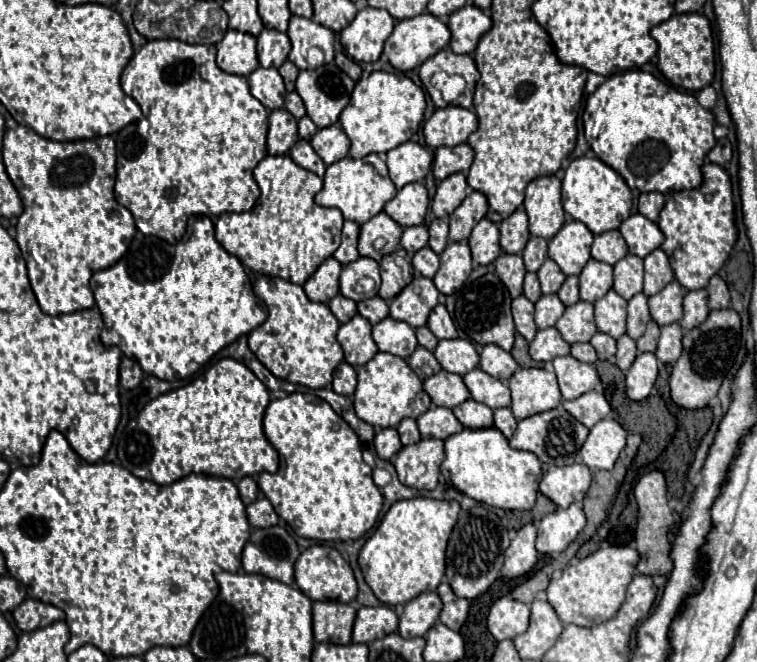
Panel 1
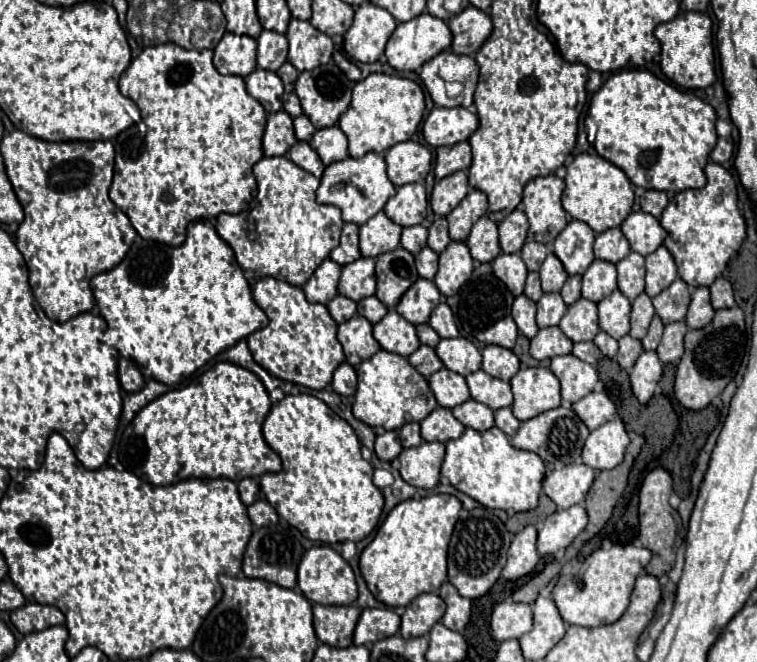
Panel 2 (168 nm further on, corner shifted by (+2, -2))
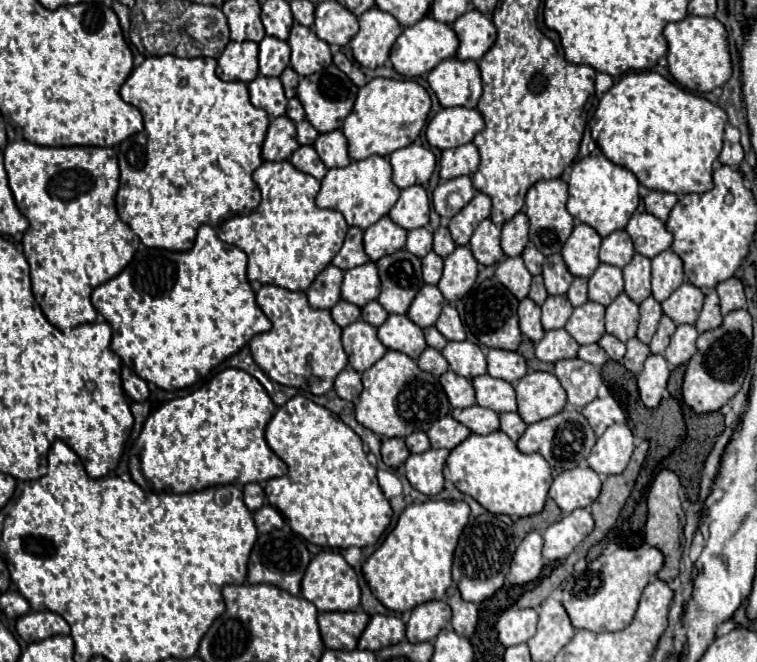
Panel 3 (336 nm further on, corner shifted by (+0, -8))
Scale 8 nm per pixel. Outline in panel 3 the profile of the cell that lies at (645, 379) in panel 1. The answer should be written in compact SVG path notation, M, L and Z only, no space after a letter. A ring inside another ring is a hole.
M650 355L644 361L644 369L638 375L638 389L640 389L640 399L644 401L646 407L658 407L668 377L670 377L668 361L662 355Z

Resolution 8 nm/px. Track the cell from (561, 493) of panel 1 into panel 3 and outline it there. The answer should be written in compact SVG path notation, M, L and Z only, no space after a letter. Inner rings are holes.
M576 467L562 471L554 479L550 487L550 497L564 513L572 513L572 509L578 507L590 507L592 501L600 495L600 485L602 481L596 471L592 471L590 467Z

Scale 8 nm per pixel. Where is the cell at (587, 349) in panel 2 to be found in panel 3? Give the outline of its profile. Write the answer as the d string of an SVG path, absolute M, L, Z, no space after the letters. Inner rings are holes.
M596 343L594 345L582 345L580 351L578 351L578 357L592 363L592 365L596 365L596 367L602 367L606 363L606 359L608 359L604 349L600 345L596 345Z

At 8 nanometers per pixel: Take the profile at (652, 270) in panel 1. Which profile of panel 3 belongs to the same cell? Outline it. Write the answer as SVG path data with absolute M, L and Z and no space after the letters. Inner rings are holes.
M666 249L652 259L652 295L656 301L664 301L676 291L684 281L682 259Z

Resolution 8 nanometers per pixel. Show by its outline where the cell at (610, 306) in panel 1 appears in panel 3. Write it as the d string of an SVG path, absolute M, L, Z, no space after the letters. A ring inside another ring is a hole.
M620 293L616 301L606 307L606 333L618 337L620 341L628 341L636 335L638 319L638 305L626 293Z

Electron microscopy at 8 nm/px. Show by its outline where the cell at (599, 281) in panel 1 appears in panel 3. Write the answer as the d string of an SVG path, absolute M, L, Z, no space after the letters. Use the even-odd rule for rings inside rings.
M600 263L596 273L590 277L588 283L588 299L600 305L610 305L620 293L624 291L622 269L614 265Z

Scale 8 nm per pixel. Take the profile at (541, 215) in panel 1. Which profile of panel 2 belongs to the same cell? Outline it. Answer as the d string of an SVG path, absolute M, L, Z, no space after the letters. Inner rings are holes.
M556 175L536 177L526 183L522 195L524 213L530 221L528 239L552 243L566 227L566 211L560 205L564 181Z

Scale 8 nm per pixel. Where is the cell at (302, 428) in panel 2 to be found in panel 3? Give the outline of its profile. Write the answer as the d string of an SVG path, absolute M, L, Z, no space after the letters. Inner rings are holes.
M294 395L286 405L278 407L274 417L266 427L266 441L270 449L288 465L288 473L266 483L266 497L272 507L276 507L294 533L302 535L306 541L320 547L366 547L374 545L386 531L392 519L392 507L384 497L378 481L376 469L368 463L362 439L332 411L316 405L304 395Z

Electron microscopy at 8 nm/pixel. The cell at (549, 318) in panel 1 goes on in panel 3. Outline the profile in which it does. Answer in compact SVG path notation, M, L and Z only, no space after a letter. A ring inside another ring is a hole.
M554 295L554 297L548 297L542 305L542 327L546 331L550 329L560 329L566 325L568 317L572 315L574 307L570 305L568 297L566 295Z

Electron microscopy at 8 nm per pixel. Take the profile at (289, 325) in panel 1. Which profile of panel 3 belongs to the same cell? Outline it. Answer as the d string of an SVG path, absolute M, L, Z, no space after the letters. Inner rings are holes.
M262 285L256 301L264 315L272 321L272 329L254 335L250 351L258 367L276 383L324 395L334 387L336 375L348 365L342 349L342 329L332 321L330 311L312 309L304 291L288 291L278 285Z

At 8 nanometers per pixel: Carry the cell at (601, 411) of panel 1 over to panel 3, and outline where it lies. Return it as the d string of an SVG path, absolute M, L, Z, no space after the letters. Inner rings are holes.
M614 397L594 399L586 407L582 407L582 413L598 437L606 431L606 427L614 423L626 423L626 413L622 411L622 407L616 403Z

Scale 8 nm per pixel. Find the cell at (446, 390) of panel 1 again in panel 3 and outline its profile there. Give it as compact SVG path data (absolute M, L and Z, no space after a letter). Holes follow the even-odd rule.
M446 371L440 377L440 383L442 383L452 407L470 407L476 403L474 387L472 387L470 379L464 379L464 377L456 375L454 371Z

